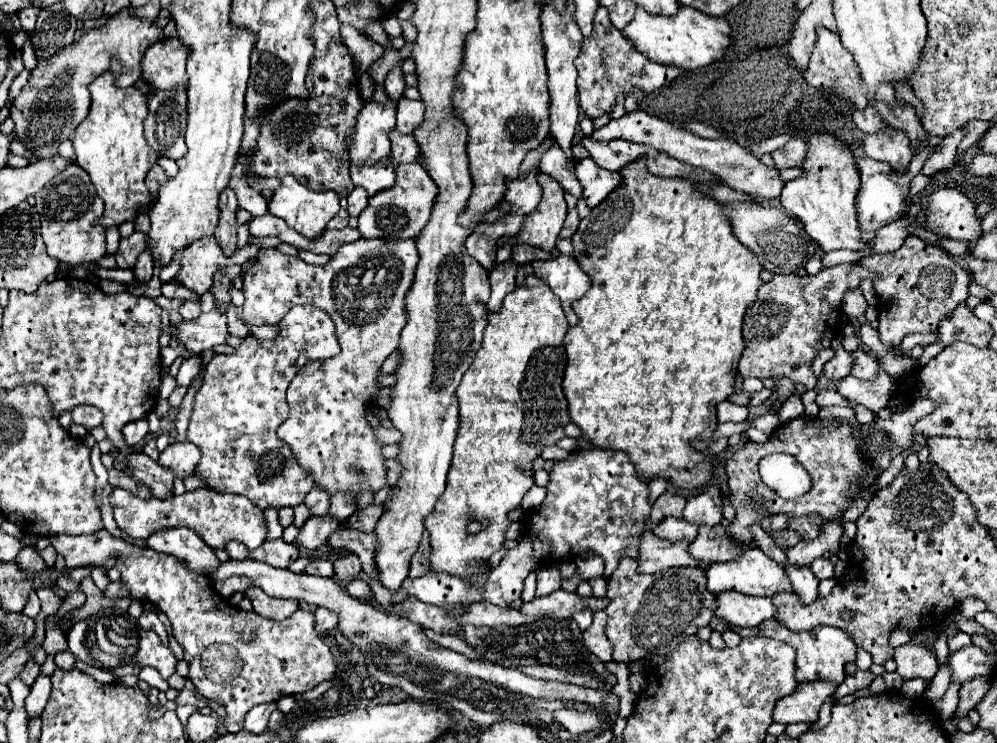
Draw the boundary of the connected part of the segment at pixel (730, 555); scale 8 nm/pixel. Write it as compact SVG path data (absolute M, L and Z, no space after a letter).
M721 524L717 526L699 526L699 534L695 538L695 542L689 546L689 552L701 562L699 568L707 570L711 564L715 562L729 562L729 560L737 560L747 548L735 544L725 528Z

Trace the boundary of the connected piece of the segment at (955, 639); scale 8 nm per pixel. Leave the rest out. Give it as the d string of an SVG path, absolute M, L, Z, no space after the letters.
M959 632L948 640L948 647L951 652L954 652L954 648L955 650L958 650L964 646L970 646L972 644L971 636L964 632Z

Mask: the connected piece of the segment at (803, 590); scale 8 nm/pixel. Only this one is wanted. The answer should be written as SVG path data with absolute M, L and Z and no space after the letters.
M787 568L787 576L793 584L793 592L797 594L801 604L811 604L817 598L819 579L809 568Z

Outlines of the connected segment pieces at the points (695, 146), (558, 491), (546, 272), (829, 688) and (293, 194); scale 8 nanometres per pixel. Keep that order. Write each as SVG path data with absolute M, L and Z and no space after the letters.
M631 112L621 116L619 120L611 120L607 126L595 130L591 134L591 138L595 140L611 140L611 138L623 138L629 142L637 142L637 144L649 144L653 148L657 148L659 152L669 154L671 158L677 158L681 162L687 162L691 166L703 168L707 172L711 172L715 178L719 178L725 186L757 196L757 198L765 198L765 200L777 200L785 180L779 176L779 170L773 166L765 166L757 156L753 156L749 150L741 148L735 142L727 142L727 140L705 140L699 138L695 134L691 134L689 130L683 130L679 126L673 126L653 114L647 112Z
M601 448L573 450L567 460L555 462L549 476L551 476L551 480L545 488L547 490L545 502L541 504L541 508L537 512L533 512L533 516L529 514L527 528L523 526L523 530L527 530L527 532L521 534L519 546L509 550L507 556L501 560L501 564L489 572L489 580L487 580L483 592L471 592L471 588L467 588L467 584L463 584L463 580L455 580L455 576L447 576L445 572L443 572L443 576L431 576L431 572L427 572L425 576L415 578L415 580L407 578L403 582L403 588L409 594L417 596L419 600L437 604L437 606L447 606L447 604L453 604L455 600L467 600L467 604L479 602L479 600L489 600L497 606L509 606L523 592L523 582L525 582L527 574L531 572L531 560L539 562L539 560L575 558L585 552L593 552L605 562L603 578L609 580L619 564L619 558L623 558L623 556L637 558L639 556L641 536L643 536L643 532L647 532L651 528L651 502L649 502L649 486L645 480L641 480L637 476L635 464L629 460L629 456L625 456L619 450L613 452L613 450L601 450Z
M559 254L557 258L549 258L549 260L535 260L531 266L537 278L551 284L553 294L557 294L557 298L561 300L569 326L575 326L577 314L573 312L571 302L579 300L587 292L587 288L591 286L589 276L579 268L575 258L563 256L563 254Z
M801 682L795 688L795 694L785 696L777 702L773 710L773 722L797 724L797 722L817 722L819 710L827 698L835 694L837 686L819 682Z
M283 176L279 188L269 198L269 212L277 218L283 218L289 228L297 230L305 238L315 238L325 230L327 222L339 212L339 196L333 190L327 192L309 190L307 186L299 184L293 176Z

